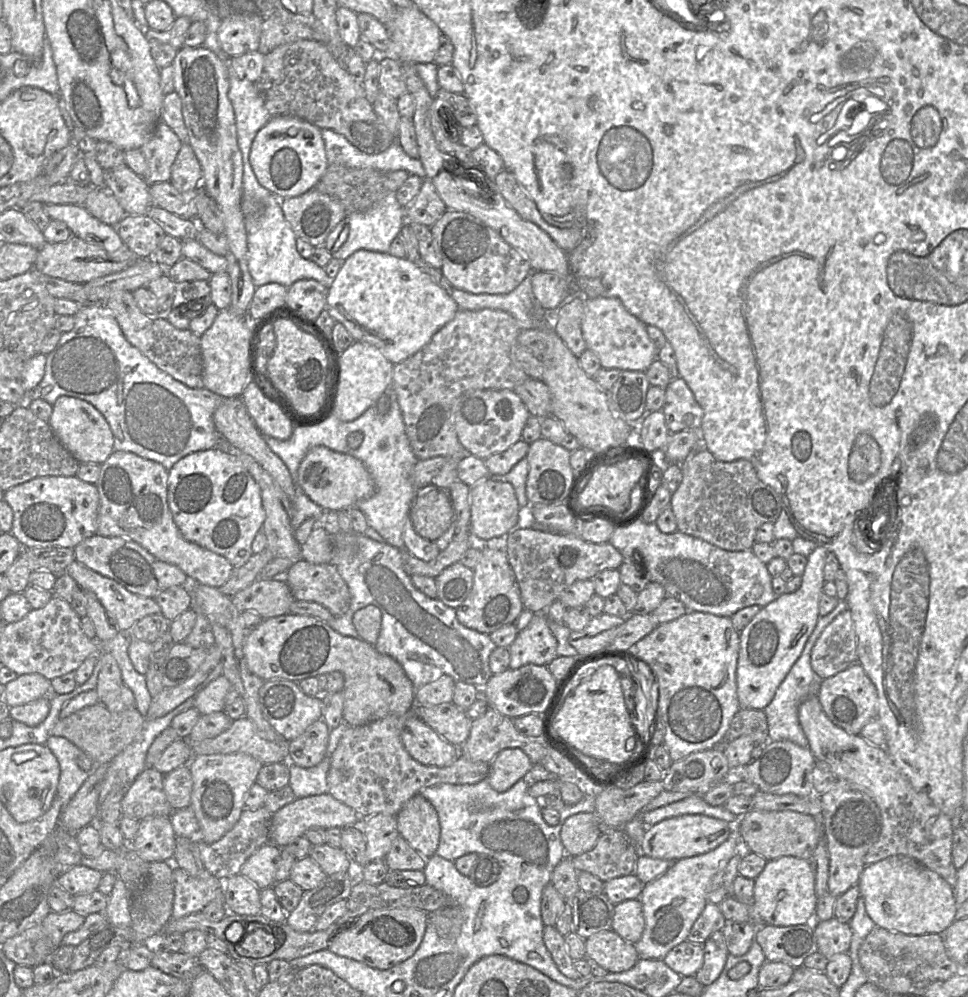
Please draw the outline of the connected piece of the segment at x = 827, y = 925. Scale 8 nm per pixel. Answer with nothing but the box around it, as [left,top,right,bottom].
[814,917,852,960]

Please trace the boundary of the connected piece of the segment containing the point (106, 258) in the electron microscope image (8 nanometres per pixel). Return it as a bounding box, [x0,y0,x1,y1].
[35,235,137,284]

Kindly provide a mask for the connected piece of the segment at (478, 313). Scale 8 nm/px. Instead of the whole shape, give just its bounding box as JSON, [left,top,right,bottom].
[392,309,530,492]

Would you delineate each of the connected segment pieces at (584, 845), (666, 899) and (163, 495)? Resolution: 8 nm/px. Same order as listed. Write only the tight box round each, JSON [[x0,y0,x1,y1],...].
[[560,812,600,857],[634,820,744,960],[95,451,234,588]]

